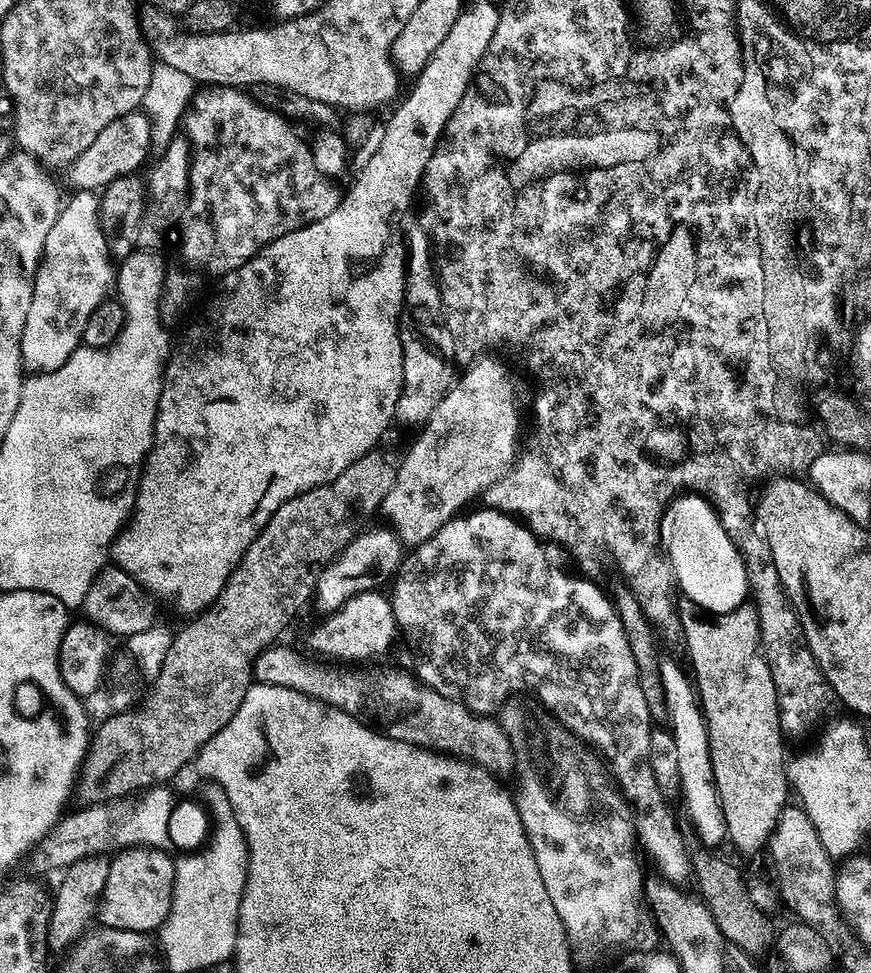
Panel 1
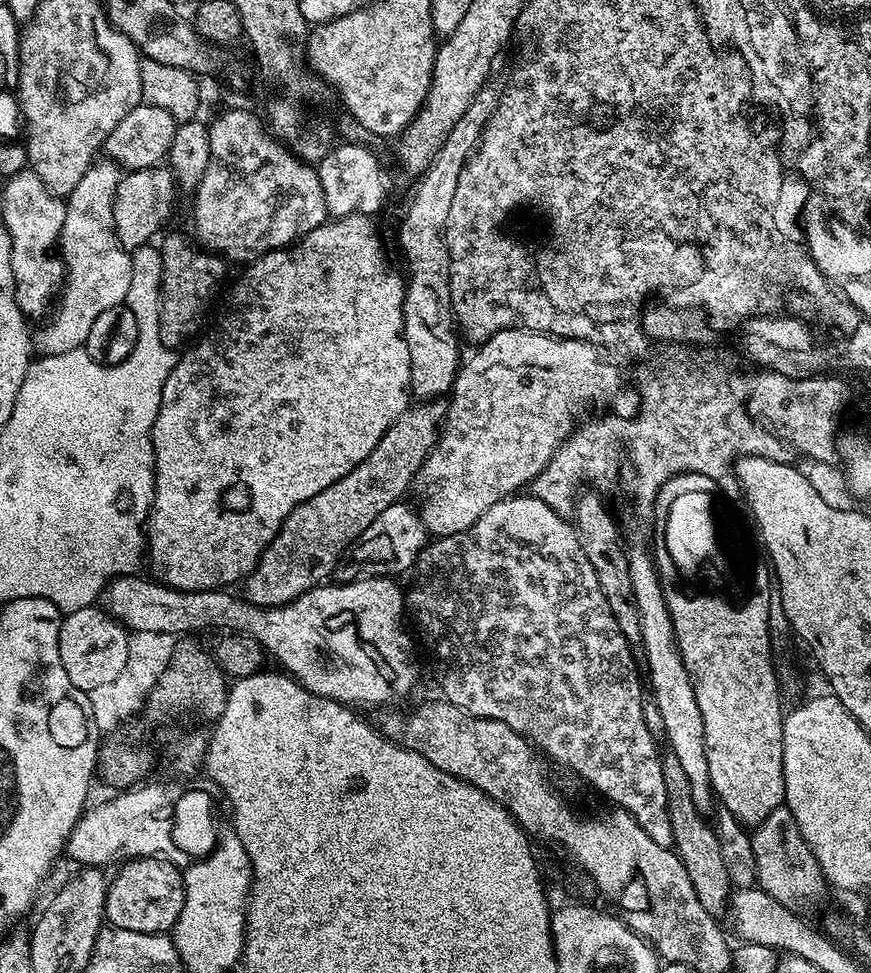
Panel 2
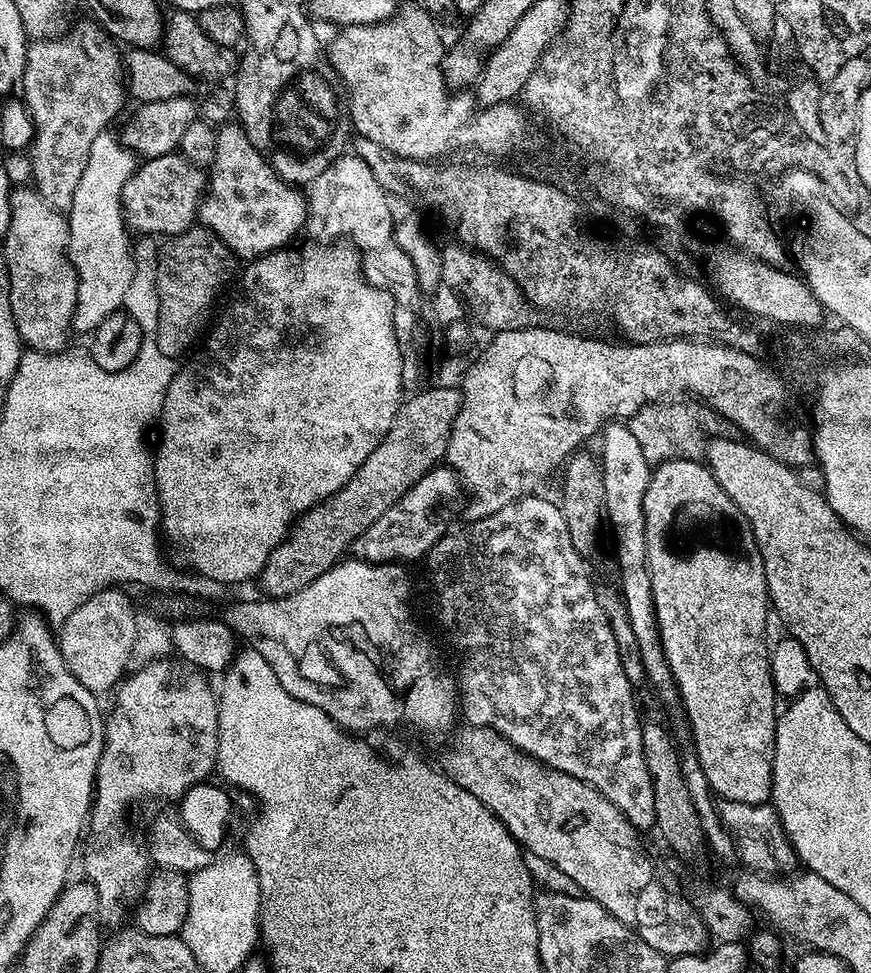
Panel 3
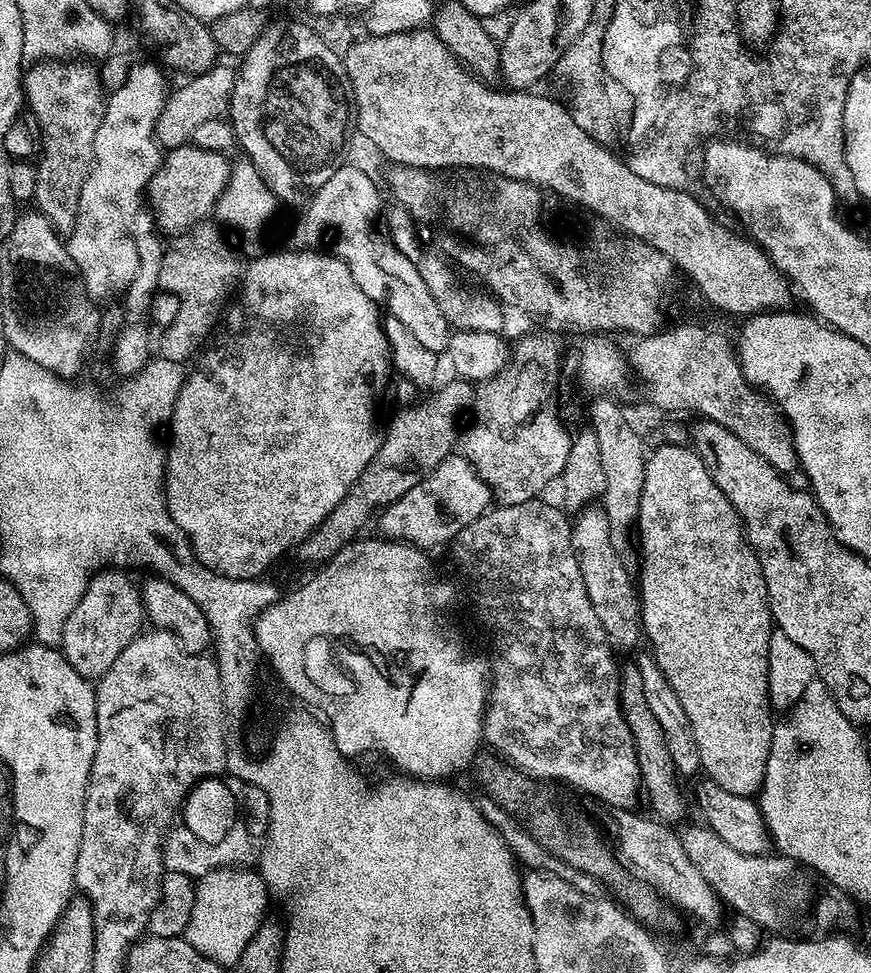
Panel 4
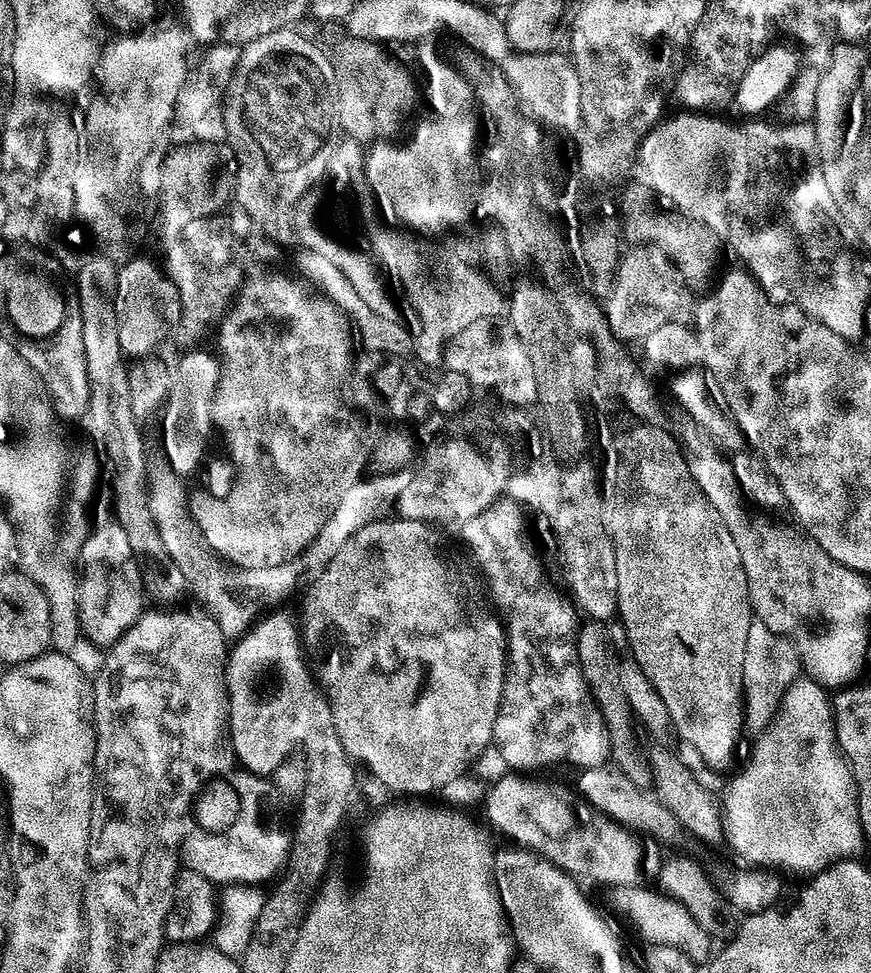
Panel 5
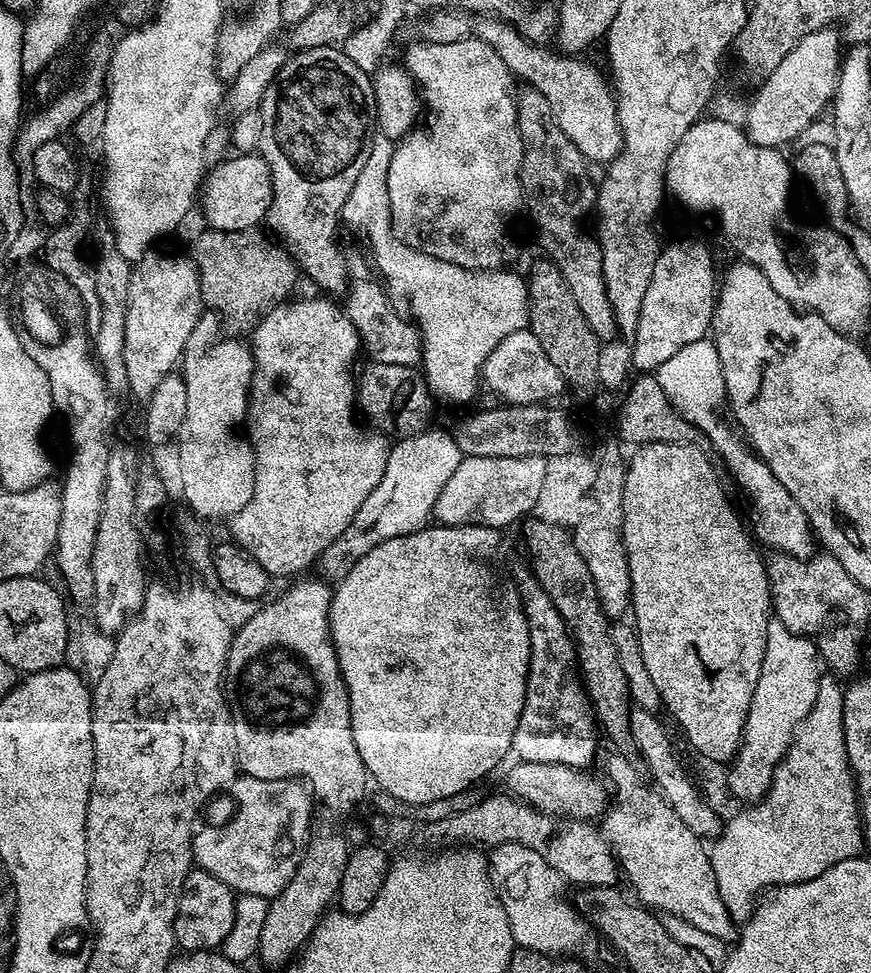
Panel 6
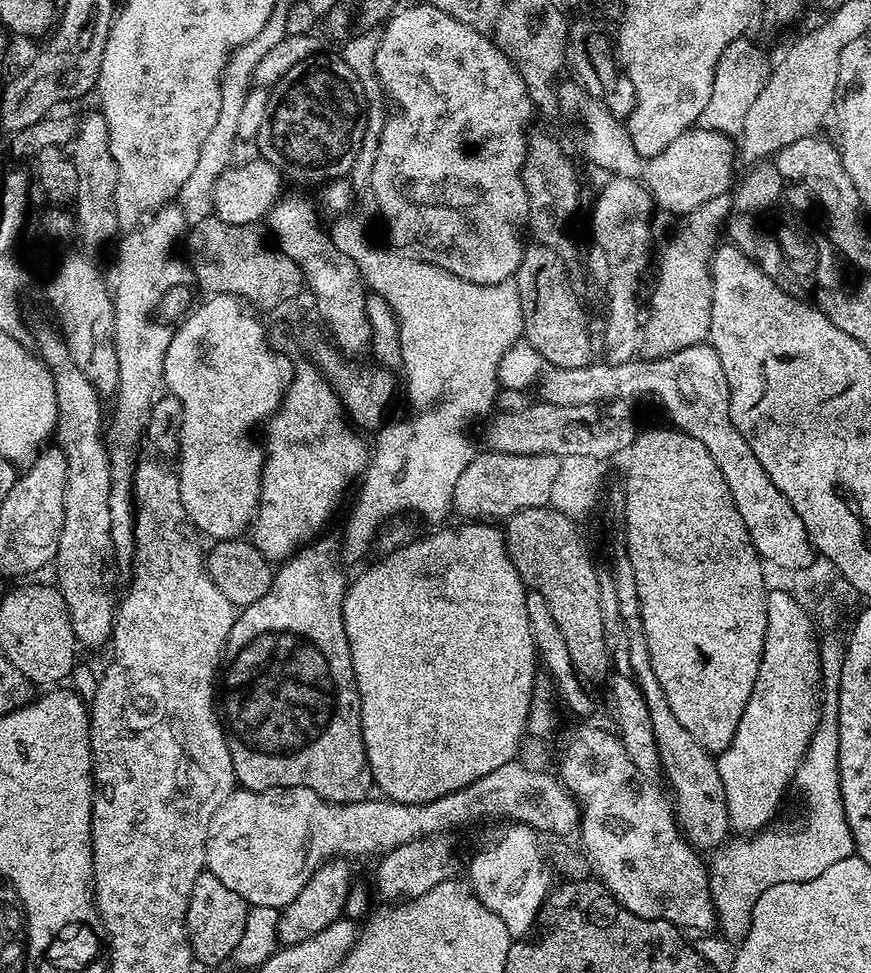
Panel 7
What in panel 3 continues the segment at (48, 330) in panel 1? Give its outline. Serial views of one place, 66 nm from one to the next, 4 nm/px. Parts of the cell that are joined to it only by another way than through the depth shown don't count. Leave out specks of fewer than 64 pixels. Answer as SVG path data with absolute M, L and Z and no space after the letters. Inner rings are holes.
M94 138L82 182L74 192L72 207L67 209L67 253L78 274L78 302L74 306L73 329L91 334L111 312L125 307L126 290L134 282L137 257L128 245L129 229L124 222L124 187L136 172L137 157L128 147L116 148L108 140Z

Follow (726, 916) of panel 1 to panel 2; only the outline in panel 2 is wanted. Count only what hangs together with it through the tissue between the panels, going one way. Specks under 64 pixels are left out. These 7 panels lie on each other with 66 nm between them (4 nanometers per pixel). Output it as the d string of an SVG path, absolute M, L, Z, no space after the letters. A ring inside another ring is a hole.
M668 754L663 757L662 778L666 782L666 806L670 814L670 830L675 851L686 866L686 874L690 874L690 882L694 886L694 894L698 894L698 902L706 906L711 916L719 917L725 911L734 889L722 862L716 831L713 825L710 826L704 821L705 813L700 812L698 806L694 806L694 796L690 794L690 778L686 778L686 770L682 770L682 762L678 762L676 756Z

